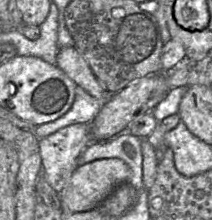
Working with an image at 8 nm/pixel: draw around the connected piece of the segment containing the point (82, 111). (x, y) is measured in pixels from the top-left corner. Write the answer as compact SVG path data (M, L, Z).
M77 87L70 109L56 120L36 126L35 135L41 139L73 124L89 124L98 114L104 101L94 98L84 89Z

